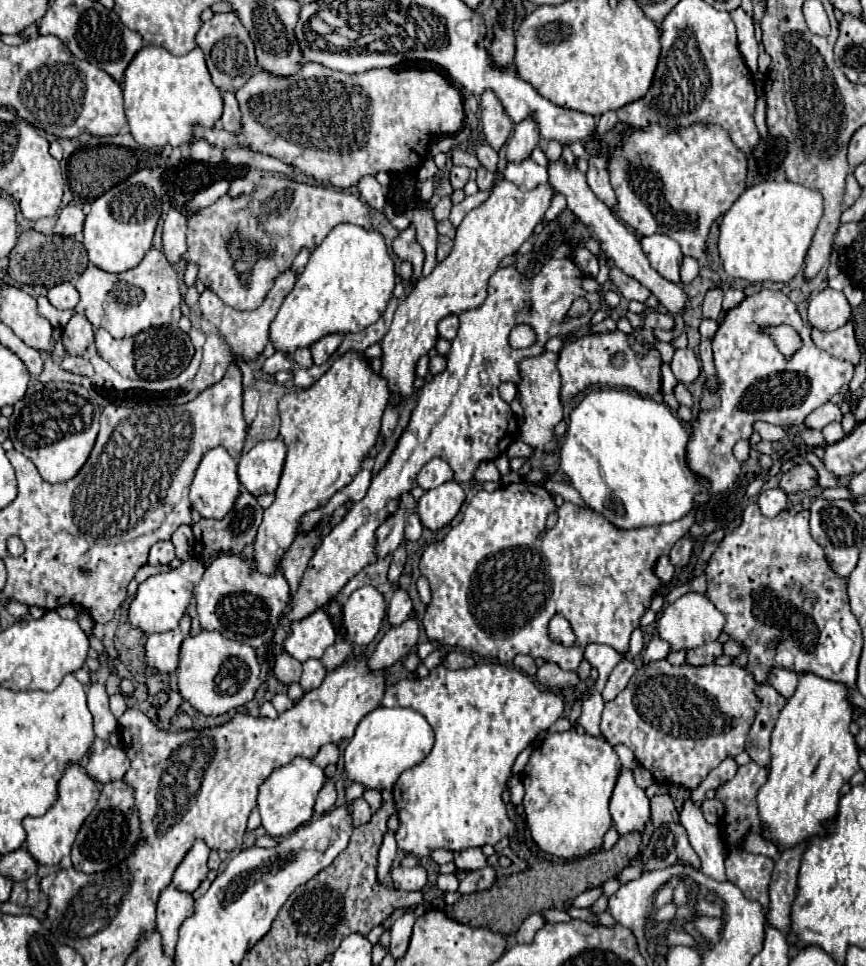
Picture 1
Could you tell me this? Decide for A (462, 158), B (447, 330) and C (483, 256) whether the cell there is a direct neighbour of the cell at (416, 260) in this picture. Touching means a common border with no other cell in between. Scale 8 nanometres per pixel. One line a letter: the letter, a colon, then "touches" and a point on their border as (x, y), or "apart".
A: apart
B: apart
C: touches (416, 283)

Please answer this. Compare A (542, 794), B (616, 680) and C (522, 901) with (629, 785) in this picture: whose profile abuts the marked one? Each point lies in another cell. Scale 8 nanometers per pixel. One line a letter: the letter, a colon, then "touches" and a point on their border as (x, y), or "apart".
A: touches (611, 796)
B: apart
C: touches (635, 831)

